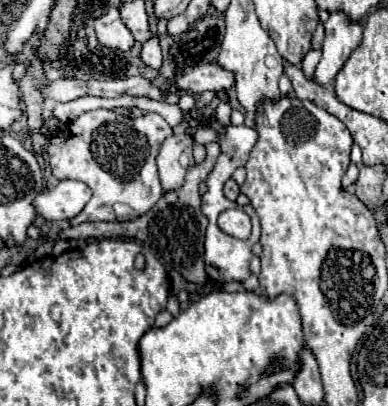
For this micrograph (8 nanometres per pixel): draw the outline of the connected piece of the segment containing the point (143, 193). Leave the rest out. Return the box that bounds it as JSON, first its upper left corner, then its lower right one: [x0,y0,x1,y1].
[46,109,172,225]

